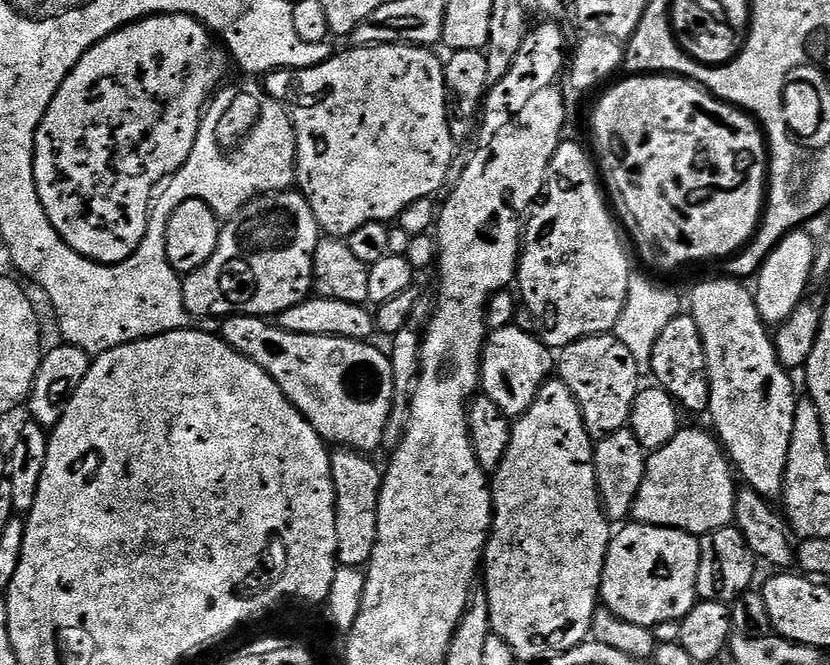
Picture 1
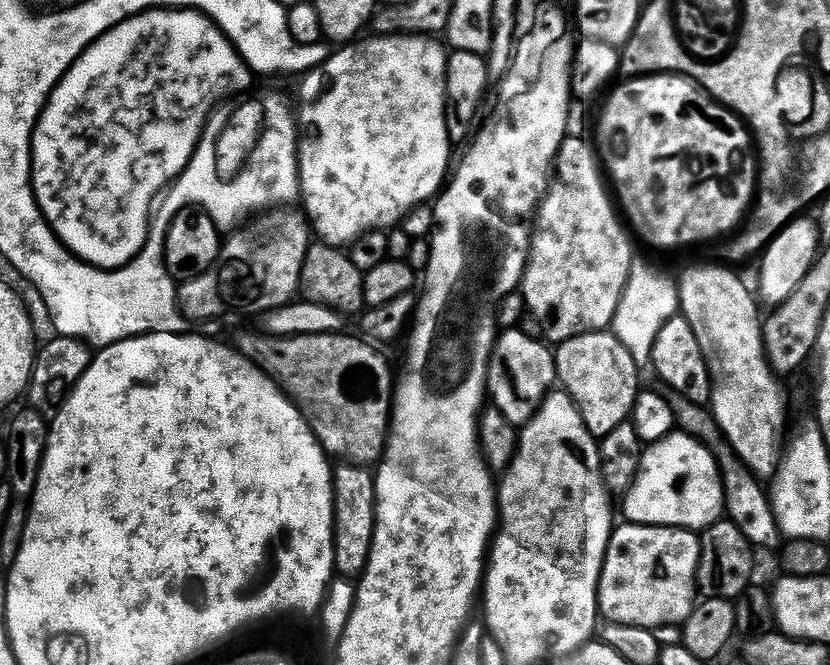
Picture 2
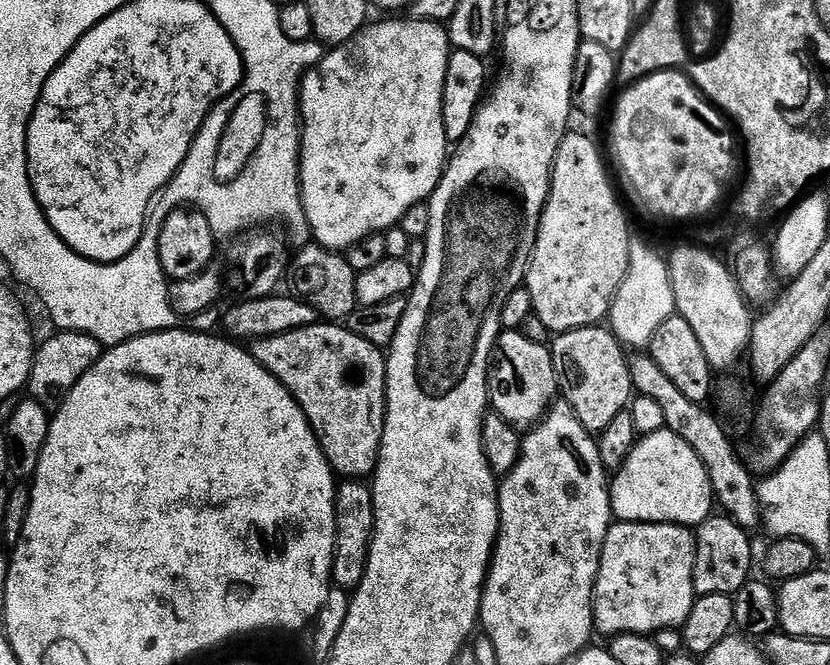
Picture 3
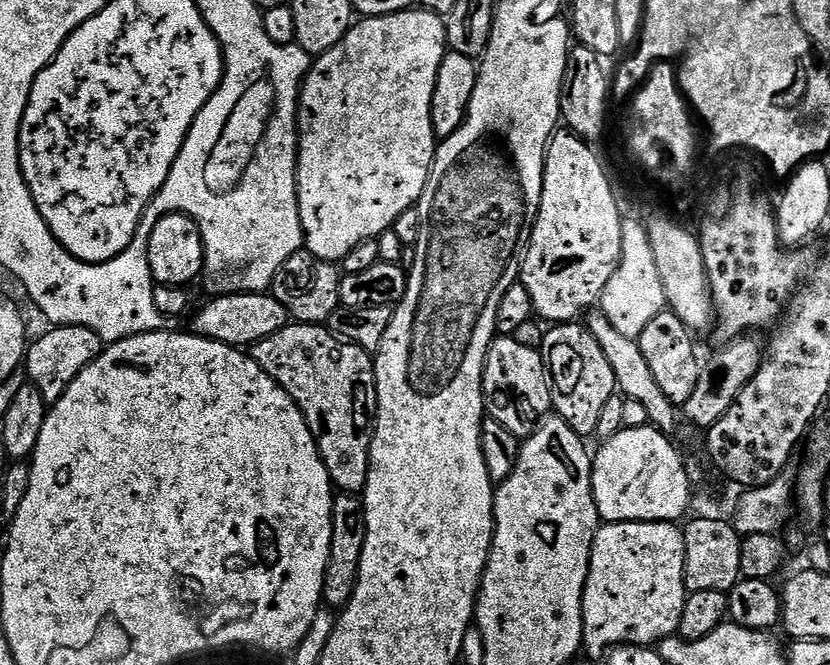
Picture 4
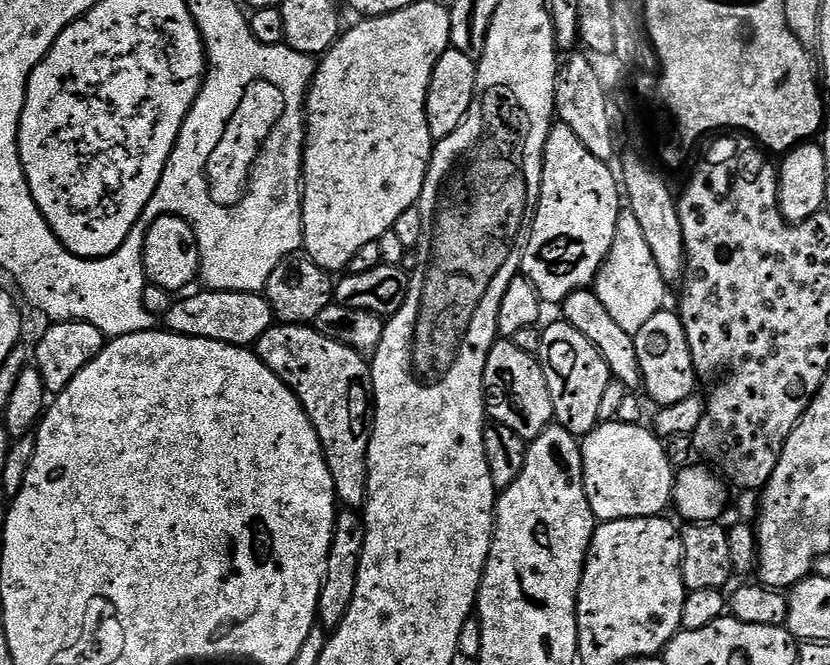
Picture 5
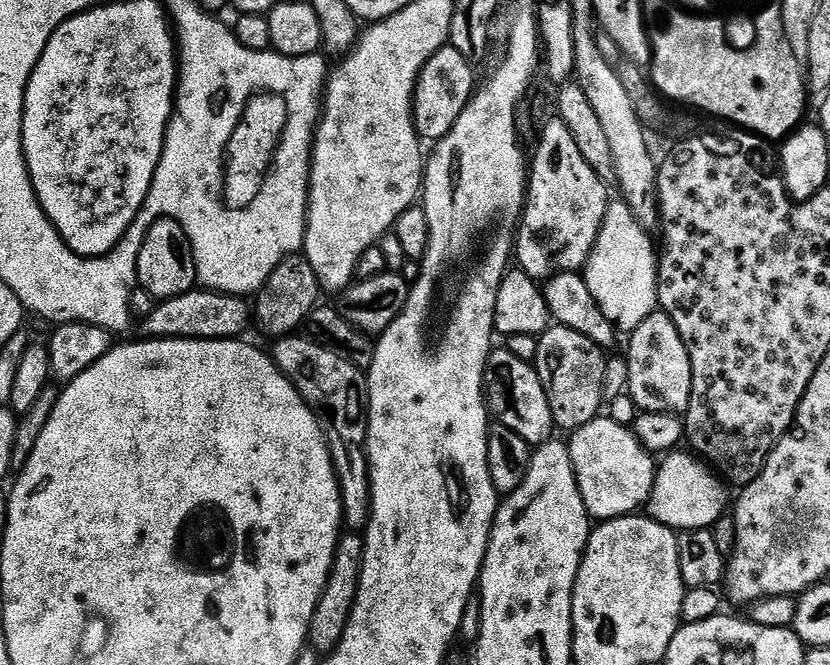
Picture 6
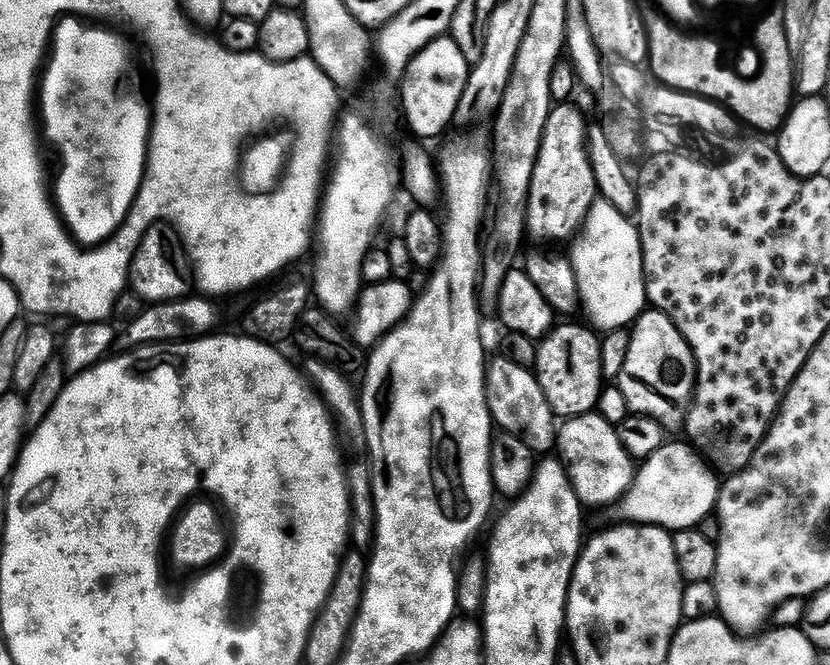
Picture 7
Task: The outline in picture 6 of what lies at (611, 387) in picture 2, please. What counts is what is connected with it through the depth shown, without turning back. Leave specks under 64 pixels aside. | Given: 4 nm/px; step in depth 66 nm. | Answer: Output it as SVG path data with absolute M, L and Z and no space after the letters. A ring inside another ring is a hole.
M561 326L549 327L539 337L538 343L540 345L536 348L534 367L548 395L553 425L557 429L565 428L565 433L571 434L601 415L600 406L605 403L601 383L606 363L605 353L590 338Z

